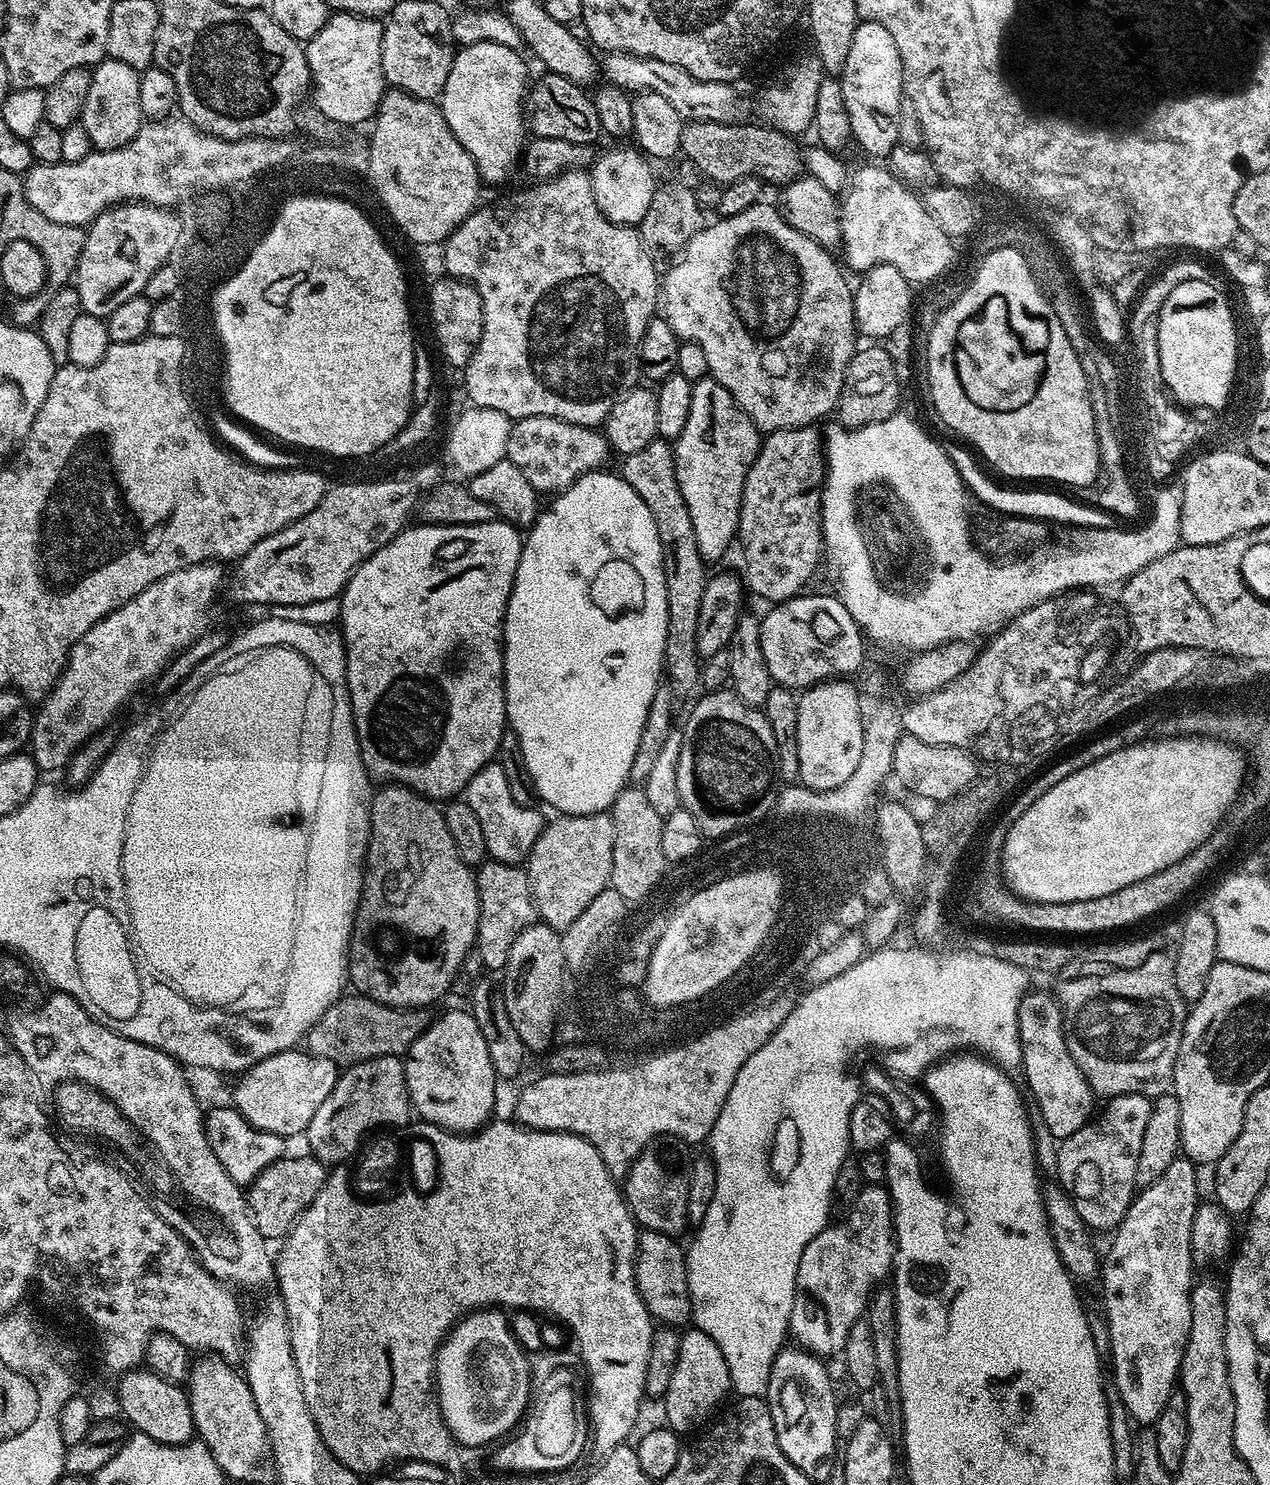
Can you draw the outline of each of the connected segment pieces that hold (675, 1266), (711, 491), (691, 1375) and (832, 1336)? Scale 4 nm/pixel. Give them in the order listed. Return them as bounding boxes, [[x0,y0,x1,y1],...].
[[636,1231,692,1330],[674,378,762,562],[662,1328,732,1434],[788,1186,896,1358]]

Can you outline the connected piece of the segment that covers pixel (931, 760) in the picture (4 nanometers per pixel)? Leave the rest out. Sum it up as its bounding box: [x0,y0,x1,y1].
[892,734,978,802]

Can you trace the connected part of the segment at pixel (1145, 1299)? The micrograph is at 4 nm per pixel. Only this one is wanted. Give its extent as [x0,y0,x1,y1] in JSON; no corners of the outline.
[1102,1158,1201,1426]

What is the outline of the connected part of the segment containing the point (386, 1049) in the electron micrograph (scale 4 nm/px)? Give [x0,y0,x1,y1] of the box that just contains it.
[306,995,434,1066]

